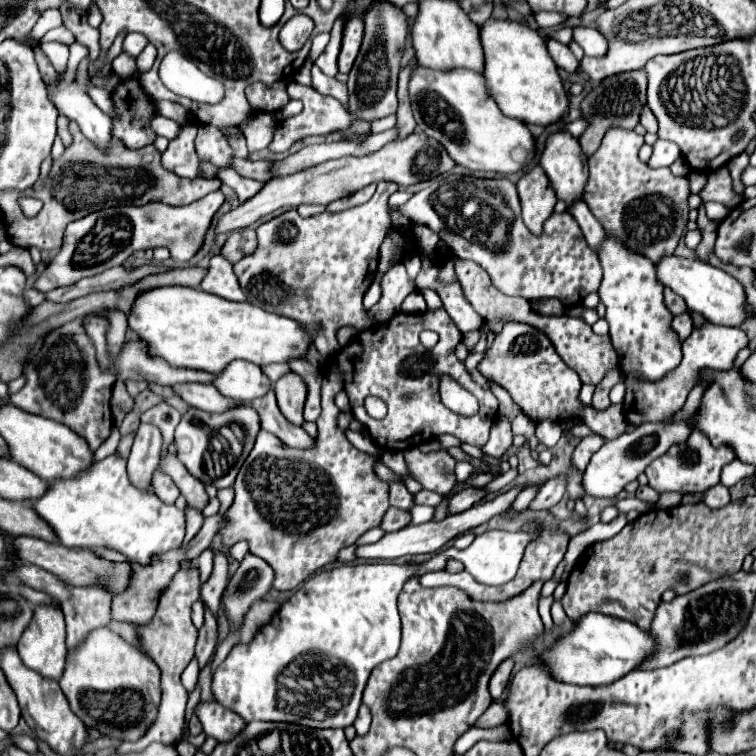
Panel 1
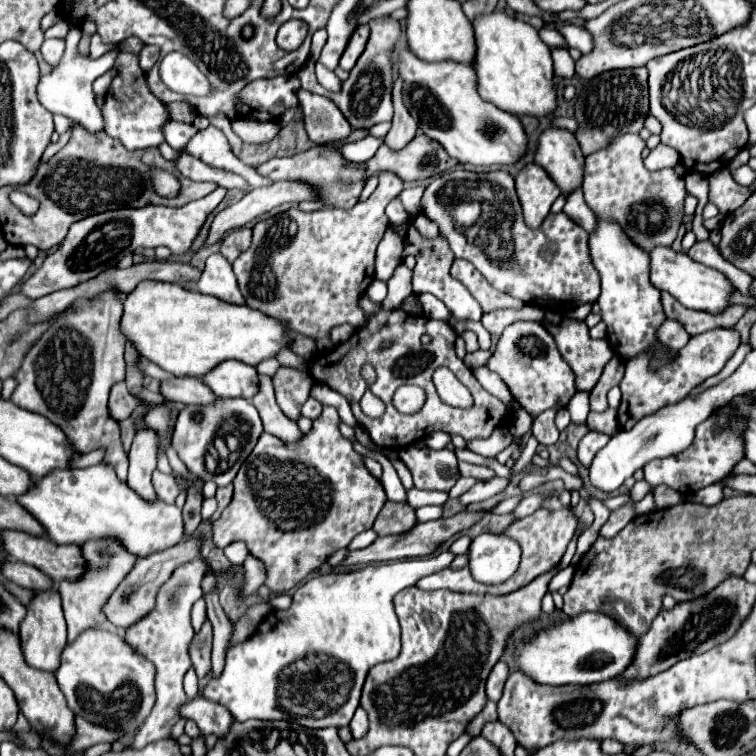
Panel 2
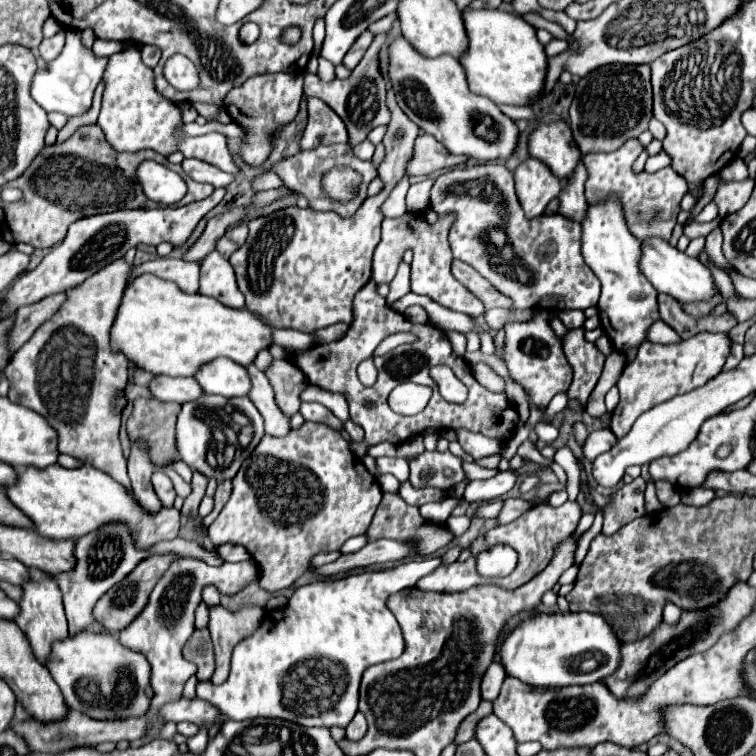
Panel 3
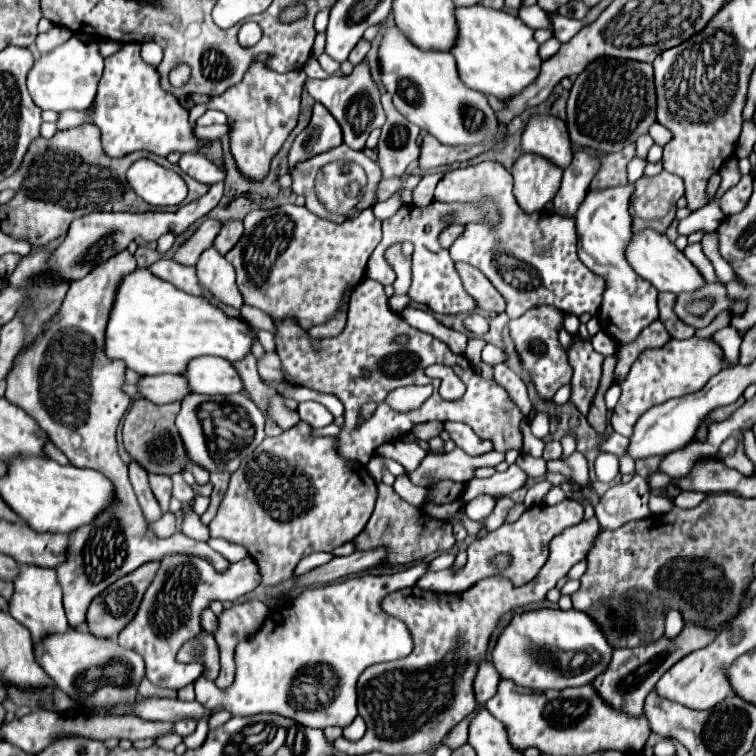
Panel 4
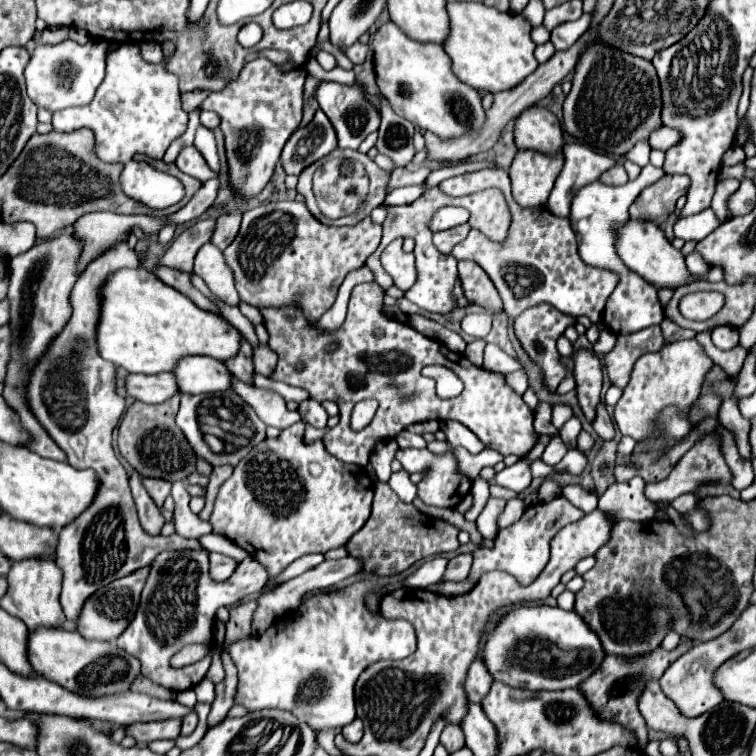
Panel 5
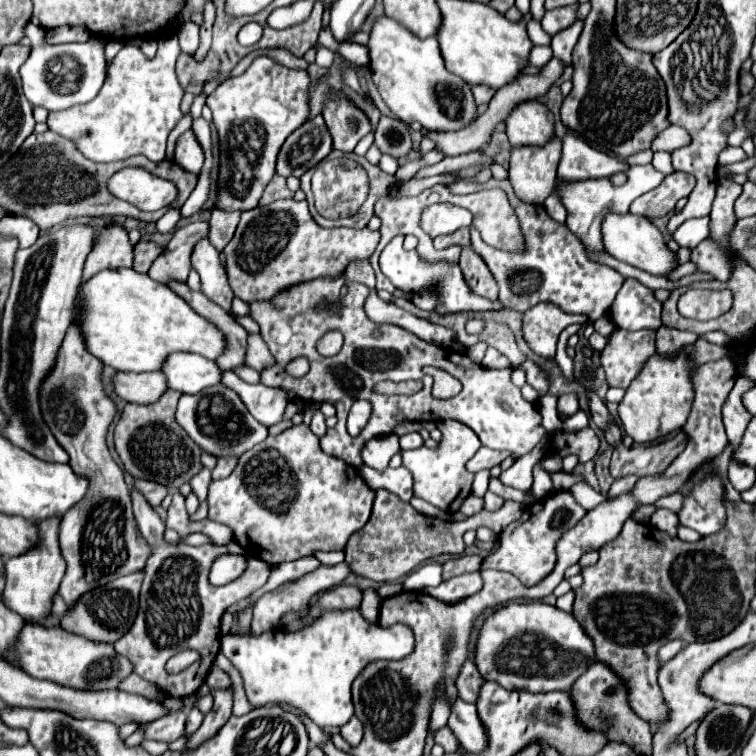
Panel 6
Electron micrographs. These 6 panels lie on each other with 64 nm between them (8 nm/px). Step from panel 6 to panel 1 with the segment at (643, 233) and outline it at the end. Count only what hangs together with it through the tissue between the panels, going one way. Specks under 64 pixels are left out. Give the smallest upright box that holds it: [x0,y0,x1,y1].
[656,256,750,326]

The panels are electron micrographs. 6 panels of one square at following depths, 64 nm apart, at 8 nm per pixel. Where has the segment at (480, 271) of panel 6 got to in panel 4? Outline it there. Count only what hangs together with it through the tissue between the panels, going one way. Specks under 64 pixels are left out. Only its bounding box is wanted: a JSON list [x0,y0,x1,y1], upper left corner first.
[456,262,506,312]

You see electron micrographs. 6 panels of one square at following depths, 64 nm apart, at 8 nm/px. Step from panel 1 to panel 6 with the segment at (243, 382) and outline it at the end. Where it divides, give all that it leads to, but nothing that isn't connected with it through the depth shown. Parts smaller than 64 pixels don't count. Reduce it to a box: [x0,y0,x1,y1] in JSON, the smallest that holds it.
[162,352,222,394]

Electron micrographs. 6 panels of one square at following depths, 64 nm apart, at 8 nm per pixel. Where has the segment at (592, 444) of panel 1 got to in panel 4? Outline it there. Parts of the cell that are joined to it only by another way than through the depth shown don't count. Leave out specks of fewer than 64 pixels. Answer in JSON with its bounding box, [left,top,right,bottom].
[598,433,629,452]

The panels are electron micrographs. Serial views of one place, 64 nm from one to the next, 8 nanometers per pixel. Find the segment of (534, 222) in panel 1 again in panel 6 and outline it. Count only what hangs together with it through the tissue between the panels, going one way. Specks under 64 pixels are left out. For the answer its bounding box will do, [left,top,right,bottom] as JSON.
[508,138,560,204]

